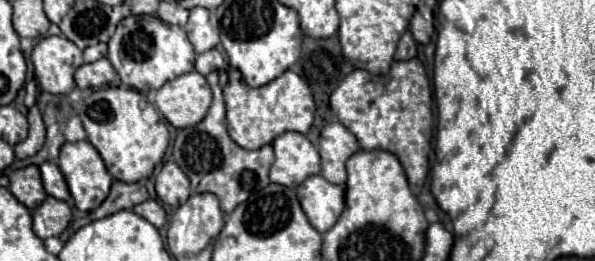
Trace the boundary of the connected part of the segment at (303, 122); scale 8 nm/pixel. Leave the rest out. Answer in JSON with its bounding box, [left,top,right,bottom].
[224,69,314,151]

